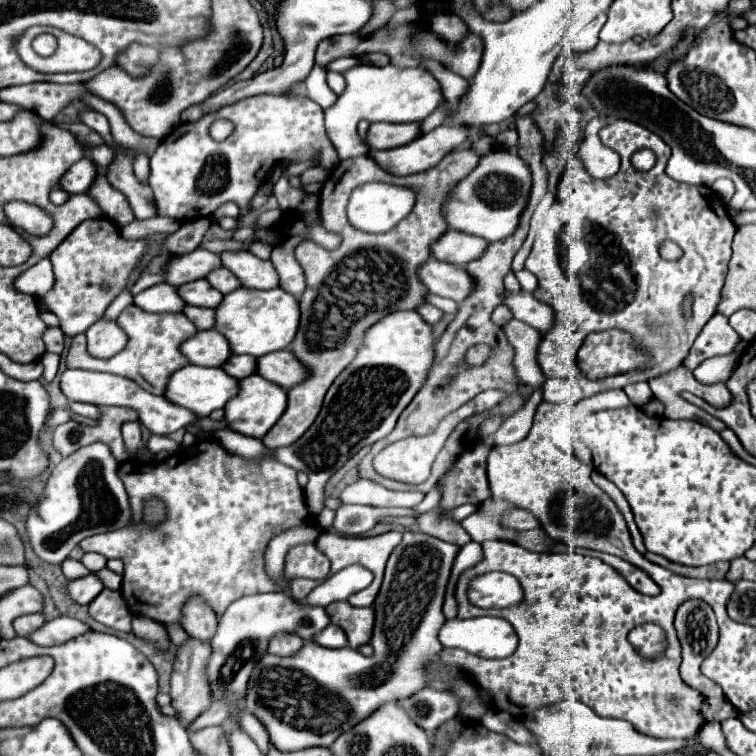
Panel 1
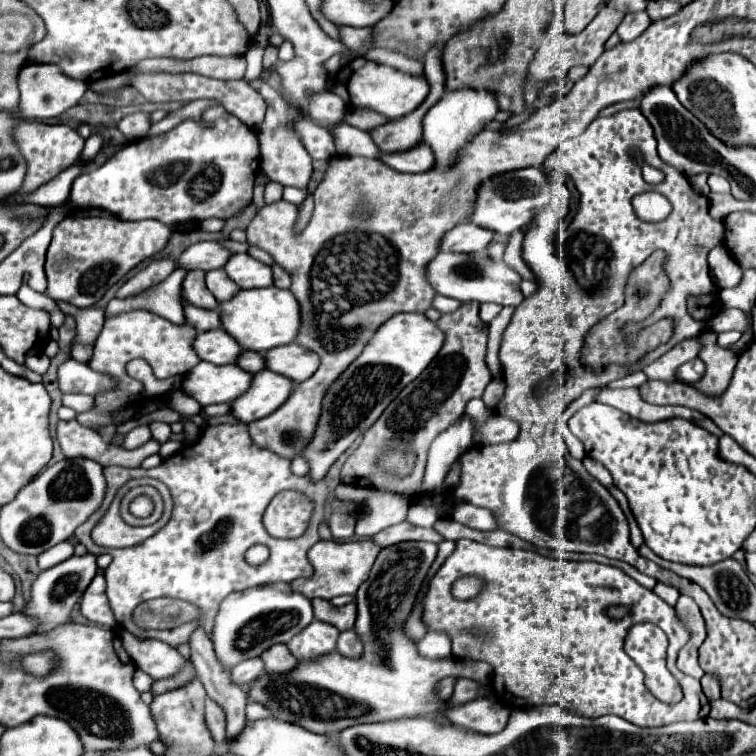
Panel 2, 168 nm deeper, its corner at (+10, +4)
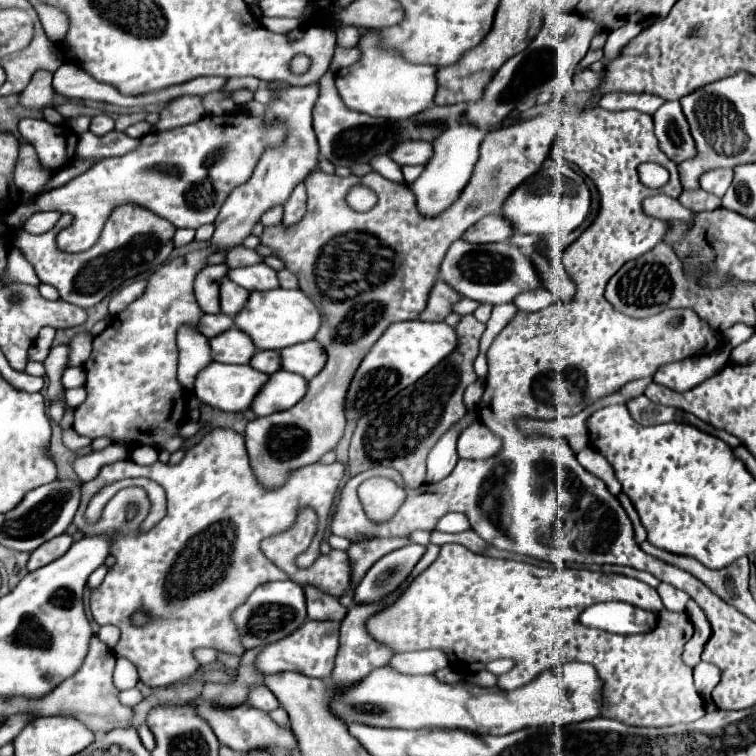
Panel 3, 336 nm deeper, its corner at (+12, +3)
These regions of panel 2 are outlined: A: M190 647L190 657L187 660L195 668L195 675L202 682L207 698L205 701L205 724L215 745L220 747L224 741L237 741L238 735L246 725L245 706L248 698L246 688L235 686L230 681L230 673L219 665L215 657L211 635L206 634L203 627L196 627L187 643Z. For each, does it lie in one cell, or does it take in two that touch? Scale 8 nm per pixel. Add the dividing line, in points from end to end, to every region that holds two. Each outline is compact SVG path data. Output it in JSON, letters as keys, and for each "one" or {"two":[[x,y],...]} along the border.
{"A":{"two":[[207,698],[209,697],[222,710],[225,720],[225,740]]}}

